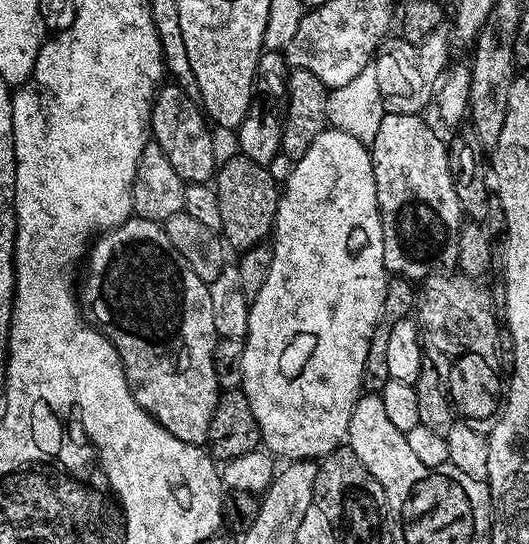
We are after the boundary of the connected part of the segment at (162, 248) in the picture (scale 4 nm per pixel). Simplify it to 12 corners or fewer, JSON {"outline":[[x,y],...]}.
{"outline":[[163,224],[98,236],[90,318],[137,405],[206,444],[210,286]]}

